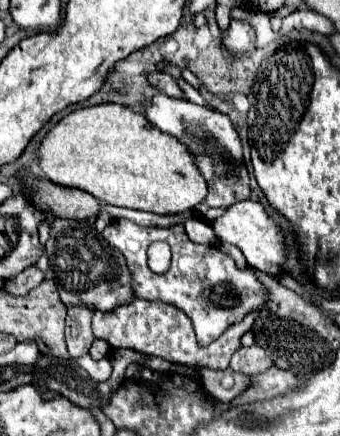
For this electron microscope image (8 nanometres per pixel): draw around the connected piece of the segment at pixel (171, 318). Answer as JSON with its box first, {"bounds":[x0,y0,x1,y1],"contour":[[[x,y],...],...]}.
{"bounds":[93,300,257,370],"contour":[[[133,300],[133,304],[125,304],[121,308],[115,308],[113,312],[99,312],[93,314],[93,334],[95,338],[109,342],[113,348],[131,348],[135,352],[141,352],[145,356],[159,356],[169,362],[187,364],[187,366],[199,366],[199,368],[211,368],[211,370],[225,370],[229,366],[231,356],[241,348],[241,336],[251,330],[255,324],[257,312],[249,313],[239,324],[229,326],[213,344],[201,346],[195,340],[193,324],[189,316],[183,312],[177,312],[171,304],[161,302],[149,302],[149,300]]]}

